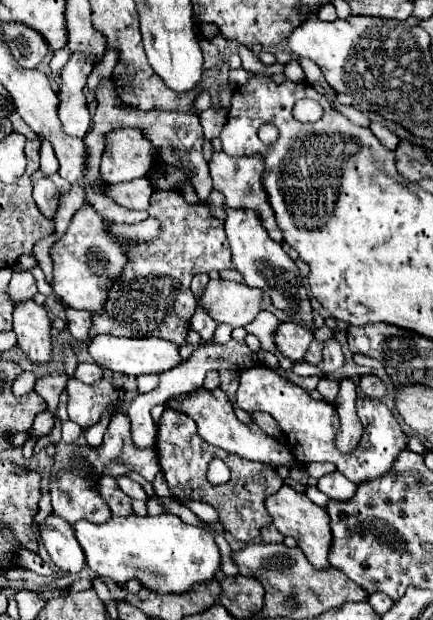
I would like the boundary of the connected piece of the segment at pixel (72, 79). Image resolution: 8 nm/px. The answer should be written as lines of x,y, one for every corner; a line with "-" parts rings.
76,52
62,68
62,86
60,86
60,104
58,118
62,122
62,130
70,136
86,136
90,128
90,112
84,98
86,76
90,74
94,62
90,56

